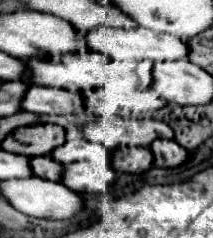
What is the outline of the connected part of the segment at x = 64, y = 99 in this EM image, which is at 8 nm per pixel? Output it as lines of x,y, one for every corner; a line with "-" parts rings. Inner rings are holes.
31,86
27,88
21,110
35,112
35,114
67,114
79,112
81,98
67,90
57,90
49,86

